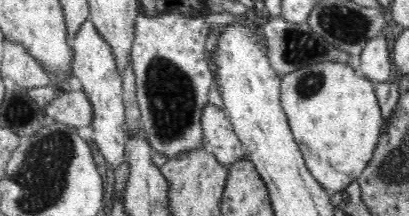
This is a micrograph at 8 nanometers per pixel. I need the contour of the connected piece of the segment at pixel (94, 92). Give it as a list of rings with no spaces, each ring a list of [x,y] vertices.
[[[90,20],[84,21],[80,31],[70,45],[75,50],[72,72],[82,83],[82,91],[92,103],[92,125],[86,132],[88,138],[96,143],[100,153],[106,159],[110,177],[116,167],[125,163],[126,131],[124,127],[124,99],[122,98],[122,77],[117,67],[115,53]]]

